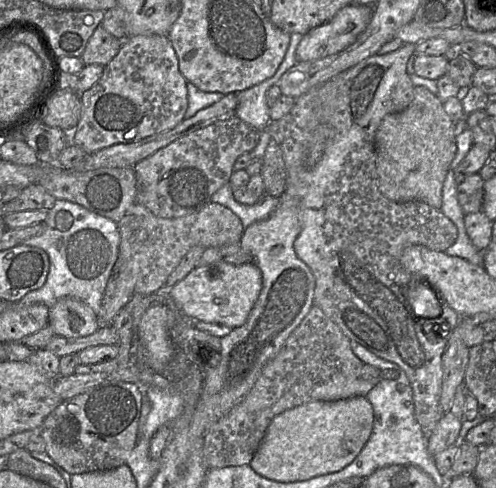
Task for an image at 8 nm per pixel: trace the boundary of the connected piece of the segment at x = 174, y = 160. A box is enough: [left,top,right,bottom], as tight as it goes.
[134,117,261,218]

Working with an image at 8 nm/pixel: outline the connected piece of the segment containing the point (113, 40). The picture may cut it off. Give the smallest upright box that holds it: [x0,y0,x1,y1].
[81,24,122,65]

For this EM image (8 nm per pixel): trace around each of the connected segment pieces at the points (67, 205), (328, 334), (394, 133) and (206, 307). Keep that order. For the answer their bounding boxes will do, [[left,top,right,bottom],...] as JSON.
[[18,199,120,318],[203,304,397,470],[375,86,457,209],[168,261,262,328]]

